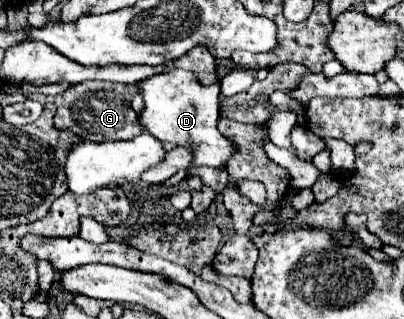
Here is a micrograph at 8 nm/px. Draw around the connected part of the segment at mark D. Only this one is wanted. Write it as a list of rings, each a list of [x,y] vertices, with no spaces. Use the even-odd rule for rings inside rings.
[[[173,68],[165,74],[155,74],[139,84],[141,96],[145,100],[145,110],[141,112],[141,124],[161,142],[171,142],[193,150],[191,166],[213,166],[225,168],[229,156],[235,156],[235,144],[225,138],[219,128],[219,84],[203,86],[191,70]]]

